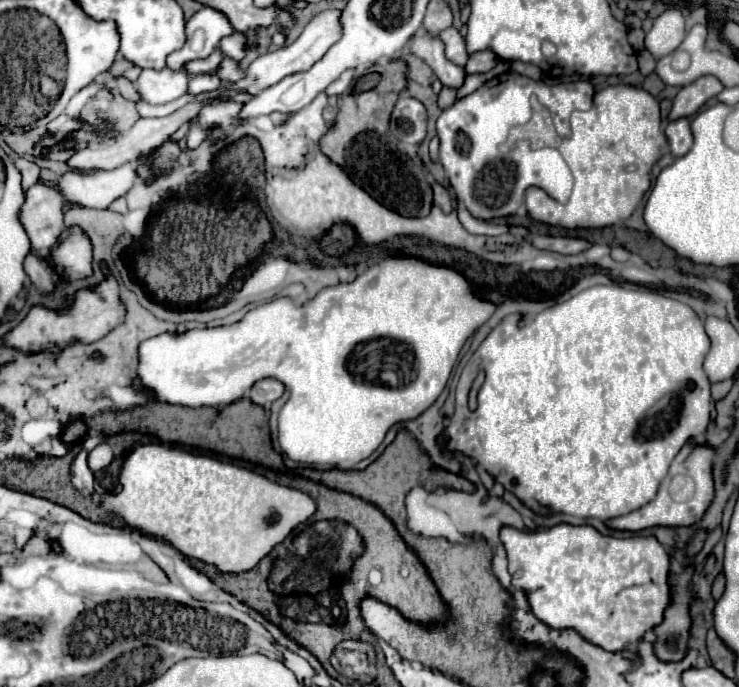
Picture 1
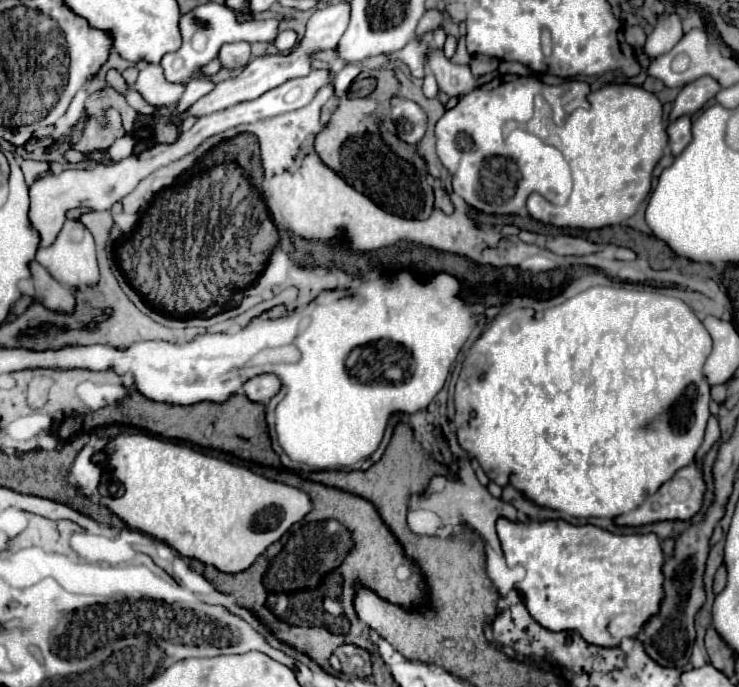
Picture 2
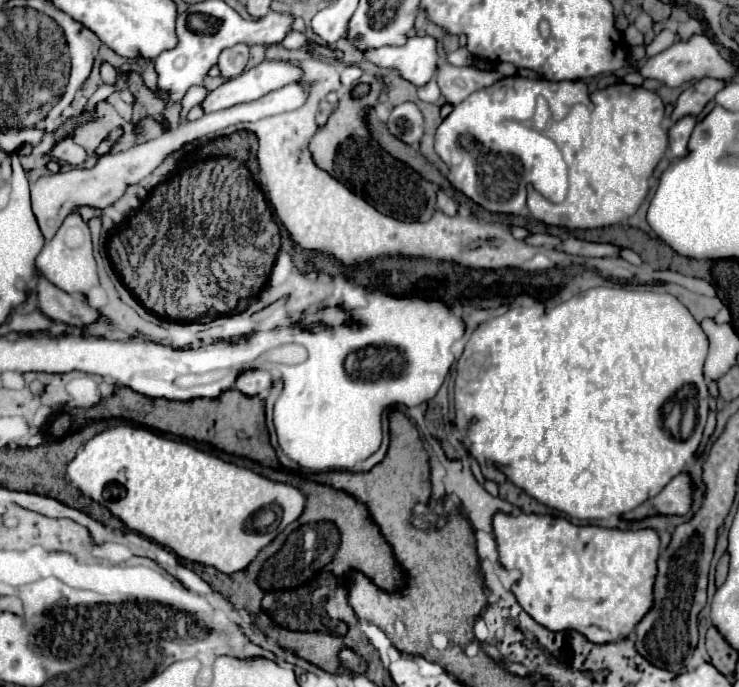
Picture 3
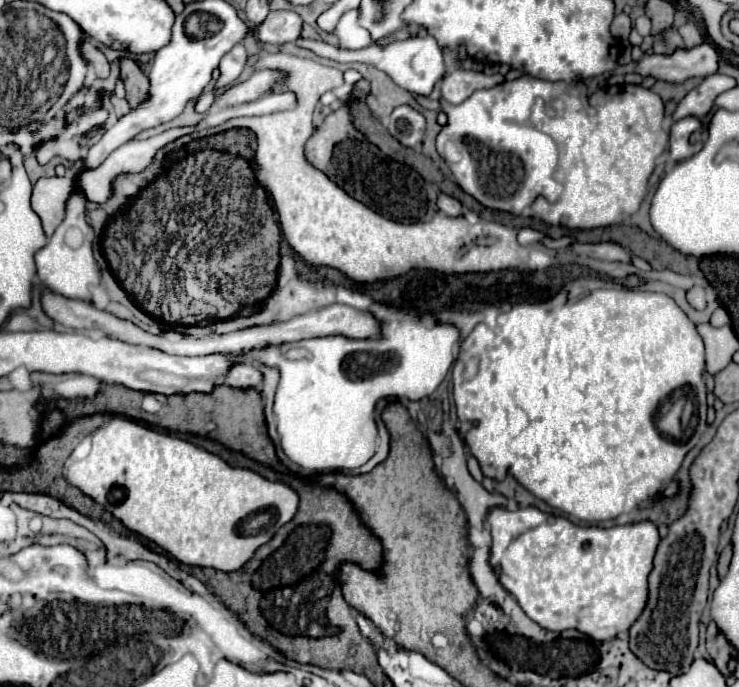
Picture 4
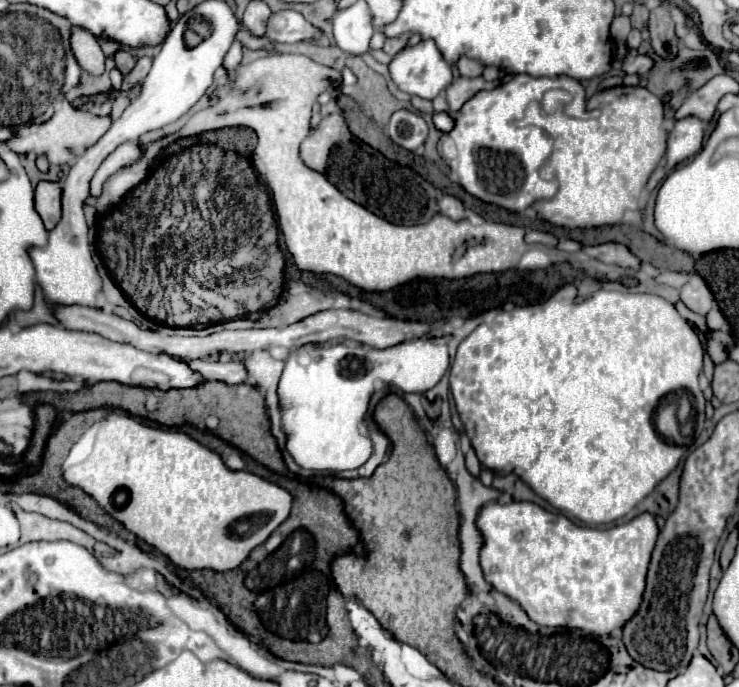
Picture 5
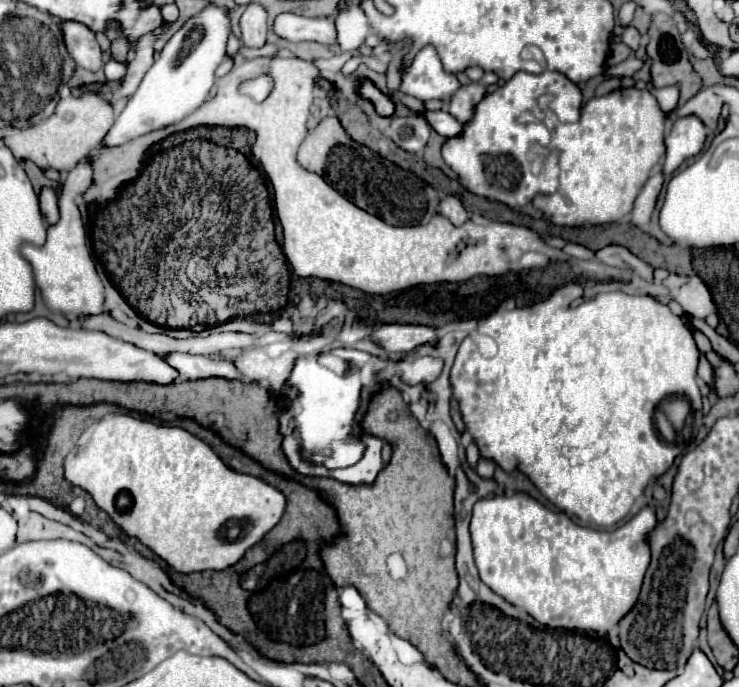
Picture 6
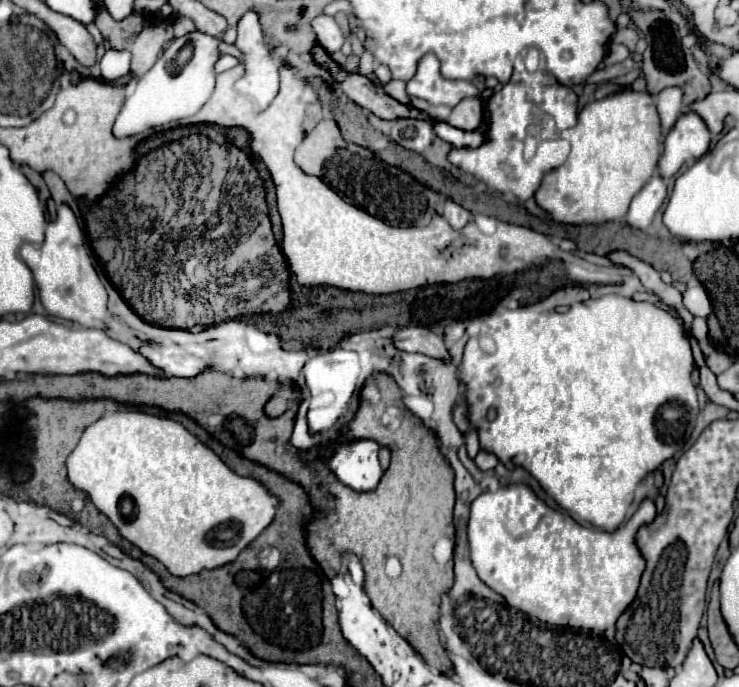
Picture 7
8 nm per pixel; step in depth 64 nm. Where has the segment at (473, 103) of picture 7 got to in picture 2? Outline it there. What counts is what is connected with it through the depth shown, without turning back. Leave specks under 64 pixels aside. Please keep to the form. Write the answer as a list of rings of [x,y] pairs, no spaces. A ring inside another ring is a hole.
[[[428,50],[426,54],[426,64],[434,72],[438,80],[438,88],[446,92],[448,96],[458,96],[458,94],[468,94],[470,90],[482,86],[484,82],[490,82],[498,72],[486,74],[486,76],[472,76],[468,66],[458,66],[450,62],[442,50]]]

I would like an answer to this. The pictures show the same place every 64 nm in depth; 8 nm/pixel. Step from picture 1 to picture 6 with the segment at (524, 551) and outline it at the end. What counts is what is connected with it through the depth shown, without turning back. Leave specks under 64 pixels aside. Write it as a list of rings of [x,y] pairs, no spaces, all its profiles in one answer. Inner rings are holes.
[[[522,492],[504,498],[490,496],[478,500],[470,522],[474,558],[484,584],[510,604],[526,610],[542,626],[578,628],[596,634],[606,634],[618,626],[618,622],[634,608],[634,602],[638,602],[642,578],[650,564],[650,544],[646,538],[654,528],[656,516],[650,508],[642,508],[632,520],[612,532],[582,528],[564,512],[552,512]]]

